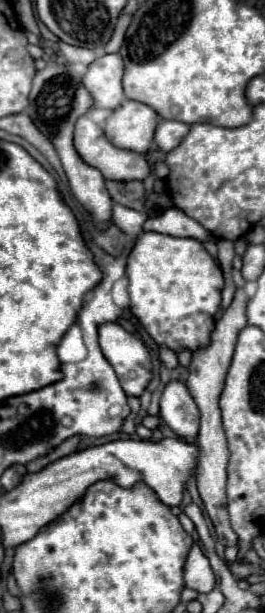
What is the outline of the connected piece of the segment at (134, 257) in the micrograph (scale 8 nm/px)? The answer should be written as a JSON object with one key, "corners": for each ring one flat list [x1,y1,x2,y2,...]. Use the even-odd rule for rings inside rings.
{"corners":[[141,233,127,257,125,273,129,279,131,313,137,317,141,327,153,337,157,345,169,347,175,353,181,353,185,349,195,353,199,345,207,345,207,341,211,341,211,333,215,329,215,315,221,307,223,273,199,241,179,239,163,233]]}

